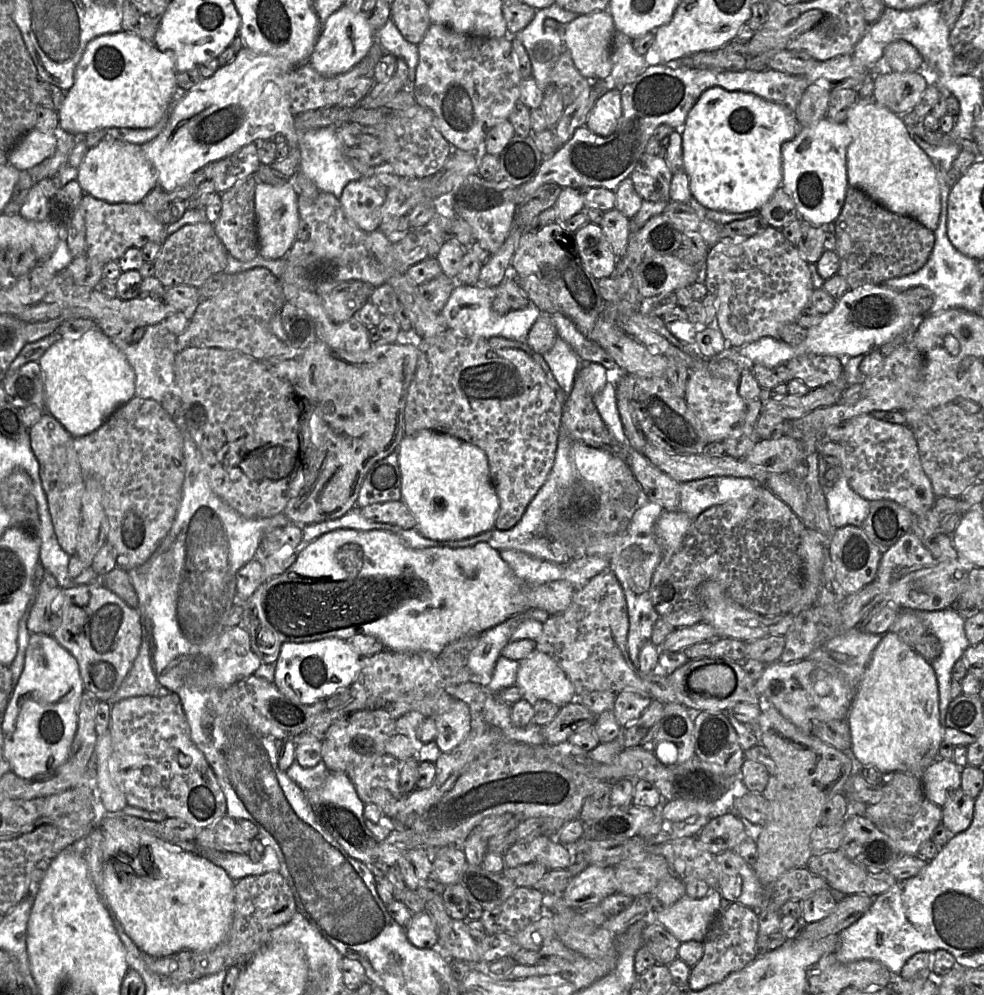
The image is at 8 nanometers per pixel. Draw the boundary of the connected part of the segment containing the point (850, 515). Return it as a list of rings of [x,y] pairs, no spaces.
[[[841,466],[837,482],[831,490],[824,491],[824,495],[830,522],[836,529],[847,525],[862,527],[870,511],[870,502],[850,487]]]

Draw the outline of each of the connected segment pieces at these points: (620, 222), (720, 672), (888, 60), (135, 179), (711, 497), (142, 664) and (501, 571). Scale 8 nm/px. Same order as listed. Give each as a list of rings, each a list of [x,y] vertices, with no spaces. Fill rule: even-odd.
[[[615,207],[603,212],[600,226],[613,253],[622,255],[630,238],[630,219]]]
[[[709,664],[695,669],[689,676],[688,685],[704,696],[724,698],[736,688],[734,671],[721,664]]]
[[[904,40],[890,42],[884,49],[882,59],[892,71],[896,72],[915,72],[925,66],[921,53]]]
[[[103,139],[88,149],[78,167],[77,180],[84,193],[112,203],[141,202],[158,185],[156,169],[141,145],[116,139]]]
[[[713,476],[680,483],[679,509],[691,519],[703,511],[739,499],[762,486],[750,478]]]
[[[143,629],[139,653],[112,702],[118,702],[122,699],[134,696],[155,696],[155,692],[159,687],[160,684],[157,681],[153,669],[150,649],[145,636],[145,629]]]
[[[341,528],[321,535],[301,549],[296,561],[285,572],[264,581],[256,589],[243,603],[243,610],[256,609],[248,635],[252,651],[266,664],[275,664],[285,642],[304,643],[324,638],[347,640],[356,634],[373,636],[396,652],[439,655],[448,644],[464,636],[478,635],[514,615],[532,609],[542,609],[550,616],[560,613],[570,605],[575,590],[576,587],[566,580],[538,586],[525,584],[489,542],[457,548],[414,549],[390,531]],[[259,622],[271,631],[271,646],[257,643]]]

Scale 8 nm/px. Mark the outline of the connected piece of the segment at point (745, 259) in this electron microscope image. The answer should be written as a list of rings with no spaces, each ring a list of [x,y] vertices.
[[[771,226],[751,236],[721,238],[709,249],[705,262],[705,285],[707,292],[716,298],[717,312],[713,325],[721,332],[729,347],[742,348],[767,336],[779,339],[781,328],[797,321],[802,310],[810,303],[814,290],[807,263],[797,247],[779,229]]]

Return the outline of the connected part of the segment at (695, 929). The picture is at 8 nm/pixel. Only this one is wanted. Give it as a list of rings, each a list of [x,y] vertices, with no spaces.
[[[711,889],[703,898],[684,895],[671,906],[658,912],[656,922],[665,927],[681,943],[704,941],[712,921],[720,912],[721,894]]]

